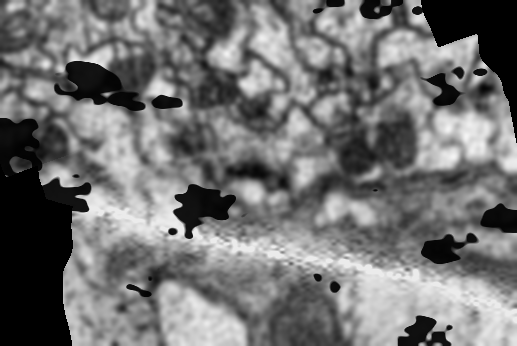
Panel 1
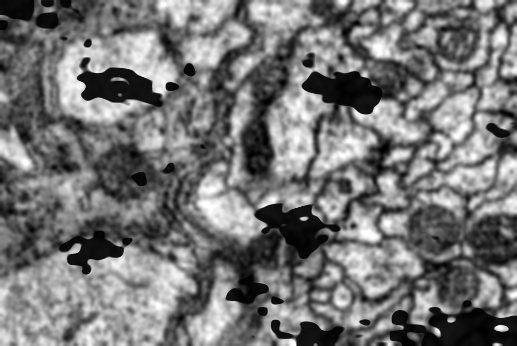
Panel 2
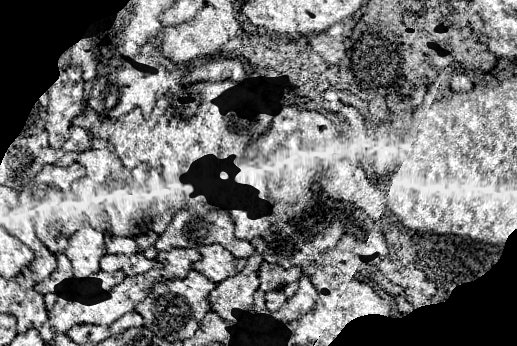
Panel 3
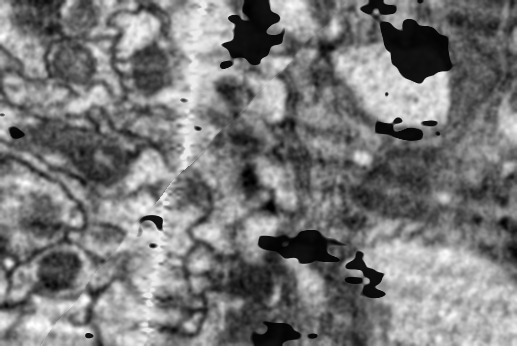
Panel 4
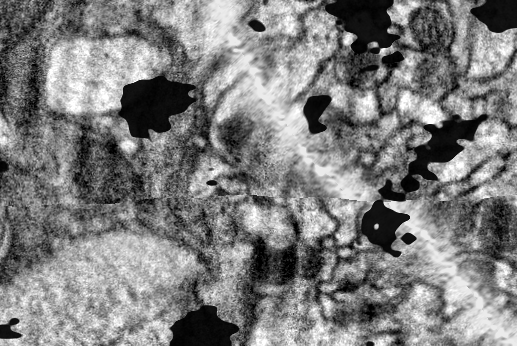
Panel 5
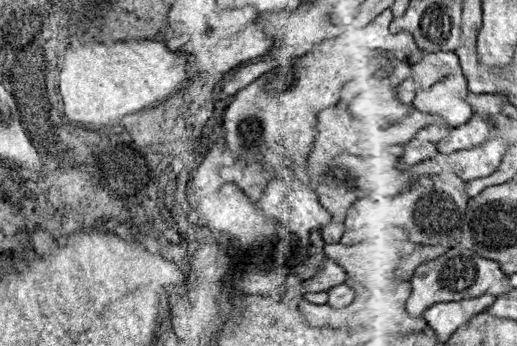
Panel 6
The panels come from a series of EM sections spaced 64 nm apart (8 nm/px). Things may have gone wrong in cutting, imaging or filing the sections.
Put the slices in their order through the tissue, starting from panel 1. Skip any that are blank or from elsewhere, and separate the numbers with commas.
1, 4, 5, 3, 6, 2

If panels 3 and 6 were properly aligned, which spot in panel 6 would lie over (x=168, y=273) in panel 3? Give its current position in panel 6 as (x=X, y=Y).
(x=403, y=180)

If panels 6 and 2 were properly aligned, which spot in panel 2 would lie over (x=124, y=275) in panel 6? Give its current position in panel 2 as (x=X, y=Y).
(x=129, y=270)

